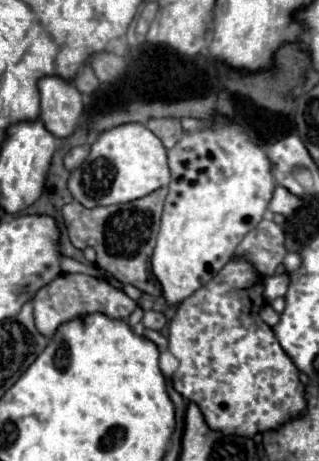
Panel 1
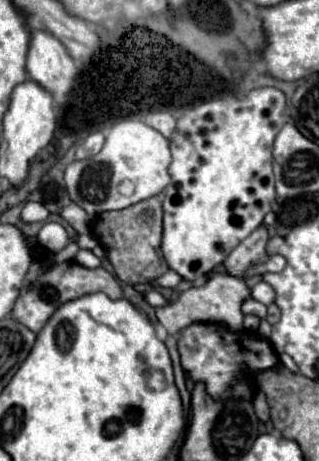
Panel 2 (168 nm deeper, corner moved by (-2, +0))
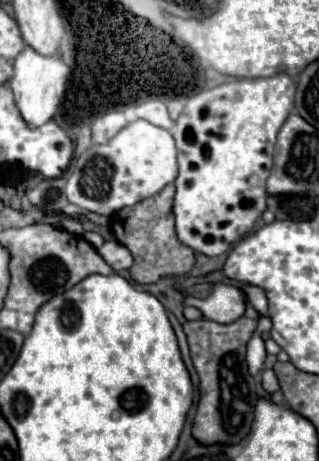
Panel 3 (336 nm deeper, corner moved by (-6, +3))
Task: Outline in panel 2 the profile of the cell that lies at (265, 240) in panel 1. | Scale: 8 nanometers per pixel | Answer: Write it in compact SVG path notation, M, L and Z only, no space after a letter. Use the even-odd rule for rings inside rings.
M259 226L253 230L225 260L225 270L235 278L247 278L247 270L255 264L265 264L269 260L267 244L269 244L267 226Z

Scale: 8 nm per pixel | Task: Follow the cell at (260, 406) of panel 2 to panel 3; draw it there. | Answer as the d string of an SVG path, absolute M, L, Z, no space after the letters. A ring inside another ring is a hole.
M265 369L265 371L263 371L263 389L265 389L267 393L275 393L275 391L279 391L277 377L275 377L275 373L273 373L271 369Z

